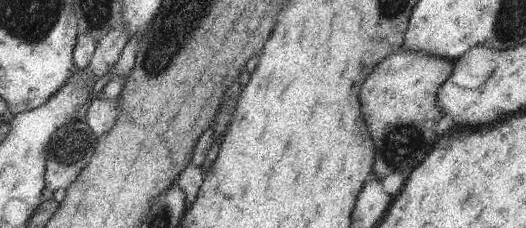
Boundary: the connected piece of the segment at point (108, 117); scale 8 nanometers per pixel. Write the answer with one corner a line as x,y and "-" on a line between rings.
102,95
97,99
93,97
83,110
82,119
88,124
92,133
100,137
110,131
117,116
117,99
110,101

